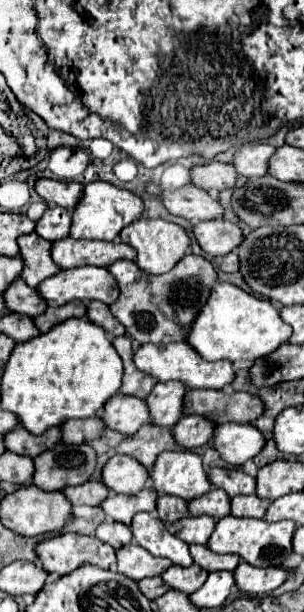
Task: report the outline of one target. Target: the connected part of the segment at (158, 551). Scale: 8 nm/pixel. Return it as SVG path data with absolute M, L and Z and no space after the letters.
M140 512L132 518L130 530L132 530L132 536L136 538L136 542L142 548L146 548L152 556L168 558L176 566L184 566L184 568L192 566L188 544L180 542L180 538L168 534L166 524L160 522L160 518L156 518L148 512Z

